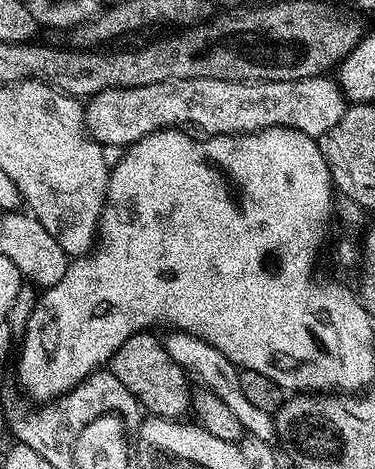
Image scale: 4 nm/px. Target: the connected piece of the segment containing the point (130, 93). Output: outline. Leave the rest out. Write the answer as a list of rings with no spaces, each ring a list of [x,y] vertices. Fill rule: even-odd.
[[[321,75],[304,77],[301,81],[223,81],[213,77],[199,77],[150,83],[146,87],[103,89],[87,102],[84,110],[84,128],[88,136],[101,145],[116,144],[121,147],[133,145],[160,129],[177,127],[201,129],[204,132],[201,134],[204,135],[235,135],[257,133],[259,129],[273,129],[281,125],[283,129],[297,129],[308,137],[319,139],[326,131],[330,131],[330,127],[334,127],[334,123],[338,123],[338,119],[342,119],[346,108],[346,98],[339,84],[330,78],[331,76]]]

